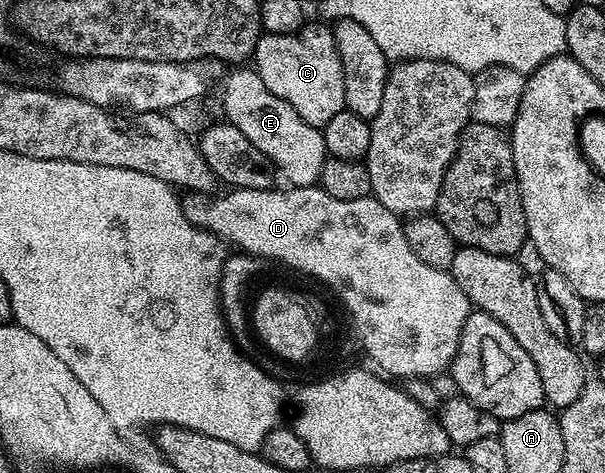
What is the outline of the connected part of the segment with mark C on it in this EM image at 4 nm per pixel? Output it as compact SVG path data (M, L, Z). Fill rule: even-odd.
M304 23L292 33L263 33L255 45L253 68L258 84L269 87L277 99L285 99L305 123L322 127L337 111L347 107L343 68L330 24Z

